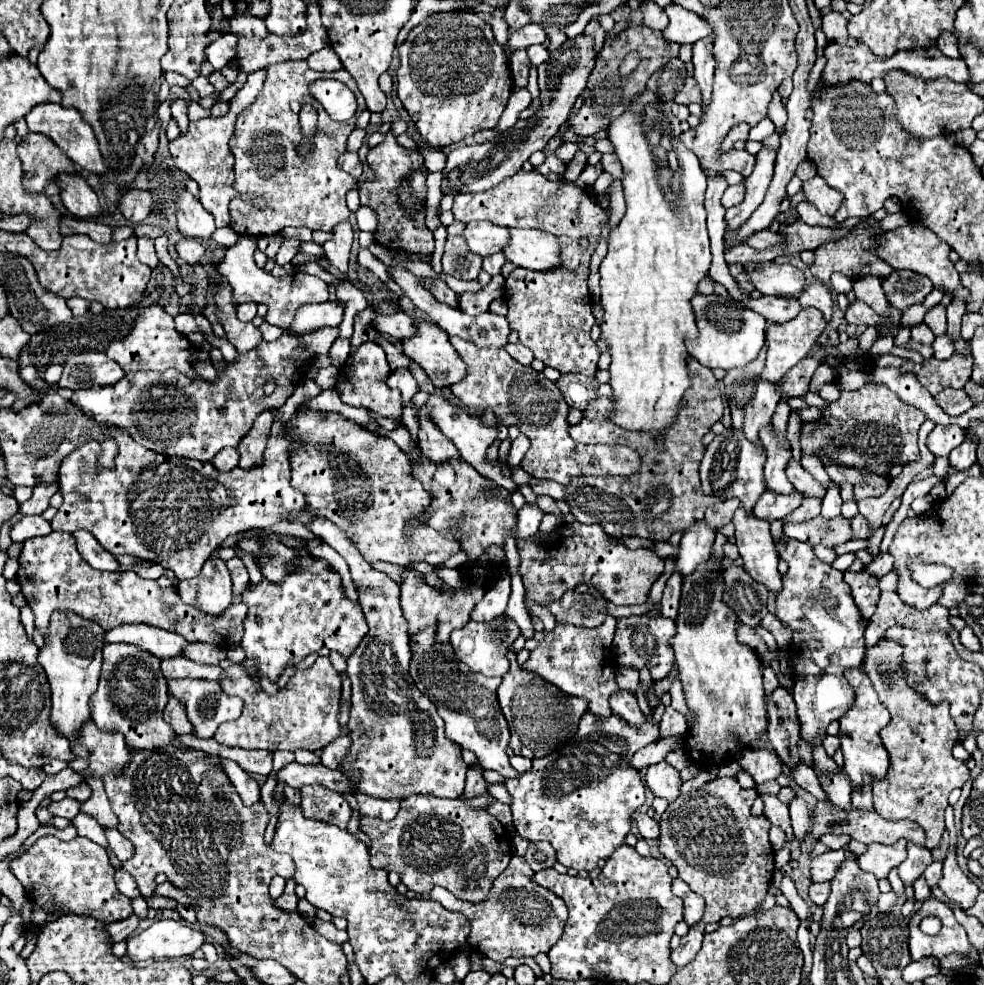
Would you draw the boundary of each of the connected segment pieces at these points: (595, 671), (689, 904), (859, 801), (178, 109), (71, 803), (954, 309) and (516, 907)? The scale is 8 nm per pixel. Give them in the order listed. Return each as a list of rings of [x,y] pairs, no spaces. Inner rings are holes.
[[[606,617],[598,629],[574,627],[570,623],[556,621],[552,631],[544,631],[544,639],[538,641],[536,649],[530,653],[530,659],[522,665],[526,671],[538,673],[544,681],[550,681],[554,687],[562,689],[566,695],[582,697],[588,703],[588,711],[596,713],[598,719],[612,715],[608,699],[612,693],[618,693],[616,683],[616,665],[612,657],[612,637],[616,631],[616,619]]]
[[[678,877],[672,883],[672,891],[684,901],[684,921],[692,927],[696,923],[700,923],[702,915],[704,915],[704,901],[700,895],[696,895],[694,891],[688,889],[688,885]]]
[[[864,783],[860,791],[852,791],[852,807],[854,809],[872,809],[872,785]]]
[[[178,99],[178,101],[174,101],[172,105],[170,105],[170,109],[172,109],[172,119],[178,123],[178,127],[180,127],[180,133],[186,133],[186,129],[188,129],[188,117],[186,117],[186,103],[182,101],[182,99]]]
[[[64,797],[58,803],[50,803],[50,807],[48,807],[48,811],[52,815],[66,817],[66,819],[74,819],[78,815],[78,809],[80,809],[80,803],[76,799],[70,799],[70,797]]]
[[[952,301],[950,307],[946,309],[946,315],[948,315],[948,331],[946,335],[950,337],[950,341],[956,341],[960,339],[960,319],[962,315],[966,313],[966,307],[962,307],[962,301]]]
[[[512,855],[508,869],[494,879],[486,901],[462,901],[442,887],[434,887],[430,891],[430,899],[438,901],[452,913],[462,913],[468,917],[472,925],[468,945],[484,957],[490,957],[494,961],[504,961],[508,957],[536,957],[538,953],[548,953],[550,947],[560,939],[560,927],[566,925],[568,909],[558,895],[550,893],[550,889],[534,885],[532,877],[534,871],[526,863],[526,859]]]

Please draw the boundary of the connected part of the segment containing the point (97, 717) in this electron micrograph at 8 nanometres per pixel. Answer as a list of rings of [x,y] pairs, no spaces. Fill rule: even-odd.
[[[108,643],[102,653],[100,685],[90,697],[92,721],[98,729],[122,733],[132,749],[158,749],[162,745],[190,749],[178,741],[176,733],[162,719],[162,711],[168,703],[168,685],[166,677],[160,673],[160,659],[130,643]]]

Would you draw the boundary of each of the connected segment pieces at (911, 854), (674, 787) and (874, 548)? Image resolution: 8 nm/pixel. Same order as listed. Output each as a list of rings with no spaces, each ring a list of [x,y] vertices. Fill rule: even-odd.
[[[908,843],[908,857],[898,865],[898,875],[900,875],[902,883],[912,885],[930,863],[932,863],[930,849]]]
[[[660,761],[658,765],[648,767],[646,785],[652,789],[654,795],[664,797],[668,803],[672,803],[678,797],[678,789],[682,781],[680,781],[680,773],[672,765],[668,765],[666,761]]]
[[[879,527],[873,534],[867,539],[868,548],[867,550],[871,553],[873,558],[879,554],[879,546],[882,541],[883,535],[886,531],[886,527]]]

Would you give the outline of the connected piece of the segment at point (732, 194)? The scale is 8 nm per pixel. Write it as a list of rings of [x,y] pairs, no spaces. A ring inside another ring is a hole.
[[[732,185],[732,187],[728,187],[724,191],[724,195],[722,195],[720,201],[722,201],[724,209],[730,209],[730,207],[742,203],[742,197],[744,197],[744,185]]]

